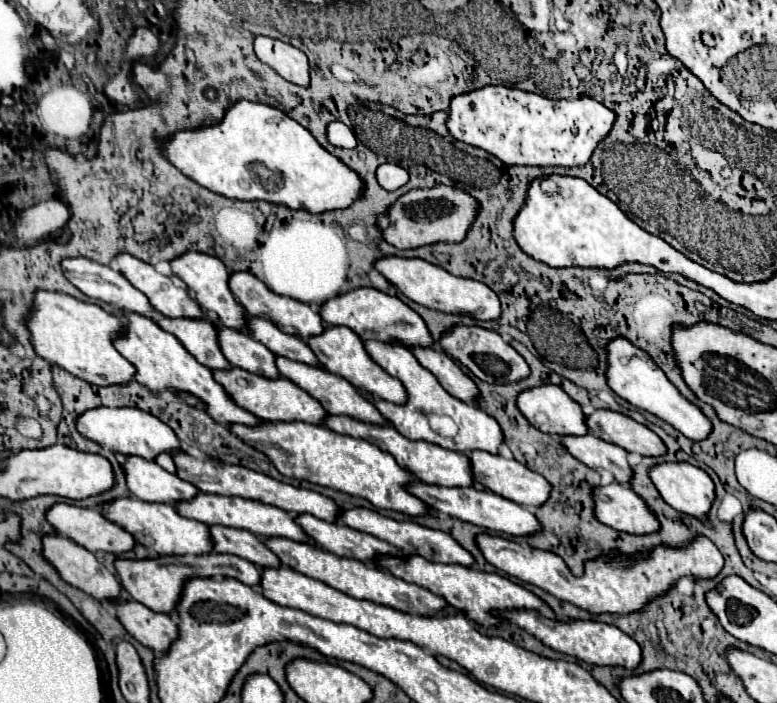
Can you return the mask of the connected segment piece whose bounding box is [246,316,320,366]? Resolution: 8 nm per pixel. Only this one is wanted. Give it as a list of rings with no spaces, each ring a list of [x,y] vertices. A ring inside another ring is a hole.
[[[246,316],[246,330],[248,330],[250,336],[260,340],[276,356],[286,356],[290,360],[298,360],[298,362],[306,362],[306,364],[312,364],[312,366],[320,366],[320,362],[316,360],[314,352],[308,348],[308,344],[302,338],[284,334],[274,322],[268,322],[266,318]]]

